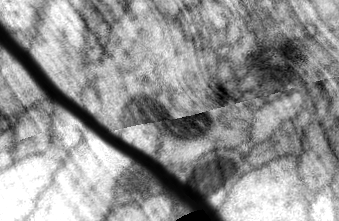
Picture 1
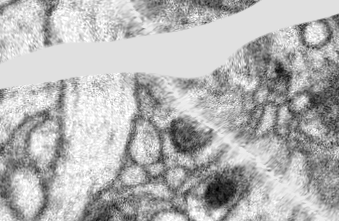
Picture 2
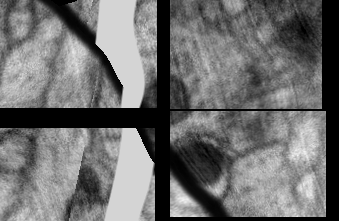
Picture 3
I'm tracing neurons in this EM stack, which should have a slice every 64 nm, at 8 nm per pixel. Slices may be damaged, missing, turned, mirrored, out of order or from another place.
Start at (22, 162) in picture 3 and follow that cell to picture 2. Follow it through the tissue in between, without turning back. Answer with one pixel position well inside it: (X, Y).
(43, 143)

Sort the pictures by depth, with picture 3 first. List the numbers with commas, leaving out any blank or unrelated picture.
3, 1, 2

